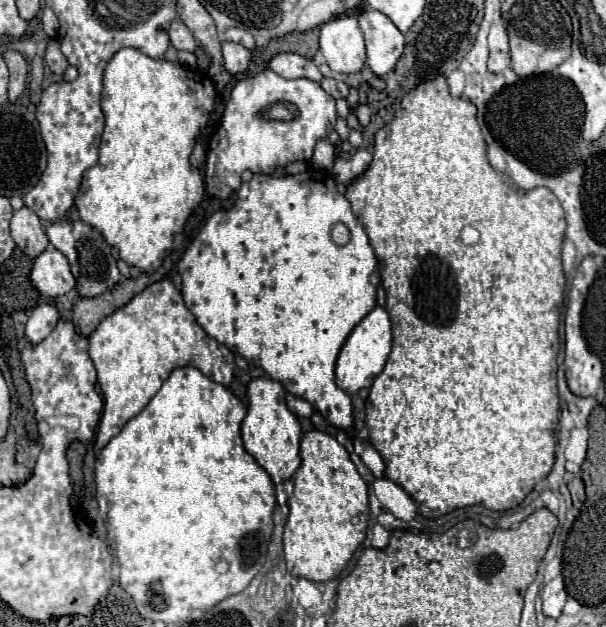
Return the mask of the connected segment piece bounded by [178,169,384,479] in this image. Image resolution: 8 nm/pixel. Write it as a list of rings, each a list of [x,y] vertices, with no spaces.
[[[316,169],[300,173],[300,175],[288,175],[288,177],[254,175],[248,183],[242,183],[238,199],[236,199],[236,203],[234,203],[232,209],[218,211],[218,213],[214,213],[206,221],[206,225],[200,229],[198,237],[192,241],[192,245],[186,249],[184,257],[180,259],[178,273],[182,275],[182,283],[184,283],[182,285],[182,295],[184,295],[186,307],[194,313],[196,321],[204,327],[204,331],[210,337],[214,337],[216,341],[220,341],[222,345],[226,345],[230,351],[242,355],[246,361],[262,367],[272,379],[280,381],[288,393],[306,399],[316,411],[322,413],[322,417],[326,421],[330,421],[334,427],[344,429],[350,435],[350,439],[354,443],[354,453],[362,459],[362,463],[372,471],[372,475],[376,479],[384,477],[384,461],[382,461],[380,453],[372,447],[372,443],[362,443],[358,439],[358,433],[354,429],[354,417],[352,417],[350,397],[342,389],[338,389],[336,377],[334,377],[334,365],[336,365],[338,353],[340,353],[346,337],[350,335],[350,331],[354,329],[354,325],[358,325],[358,321],[362,321],[362,317],[366,317],[366,313],[370,313],[370,309],[376,307],[376,287],[380,283],[380,273],[378,273],[378,261],[376,261],[376,255],[374,255],[374,251],[370,247],[366,231],[358,223],[356,215],[352,213],[348,199],[342,193],[338,193],[332,175],[328,175],[324,171],[316,171]]]

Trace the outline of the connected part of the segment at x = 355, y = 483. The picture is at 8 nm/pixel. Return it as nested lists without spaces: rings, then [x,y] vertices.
[[[322,431],[306,433],[300,443],[300,457],[302,463],[294,473],[294,493],[288,499],[290,515],[284,527],[286,565],[294,577],[304,577],[310,581],[324,583],[334,579],[346,567],[346,563],[352,559],[352,555],[356,553],[356,549],[362,545],[366,537],[364,521],[360,521],[360,513],[368,513],[368,485],[356,471],[348,451],[332,435],[326,435]]]

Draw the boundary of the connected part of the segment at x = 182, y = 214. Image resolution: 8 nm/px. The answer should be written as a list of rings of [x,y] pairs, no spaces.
[[[124,47],[120,49],[108,63],[106,71],[104,71],[104,89],[102,89],[102,111],[104,111],[104,117],[106,117],[106,127],[104,127],[104,133],[102,133],[102,141],[100,141],[100,159],[94,167],[90,167],[86,173],[84,173],[84,179],[82,179],[82,185],[80,185],[80,191],[76,195],[76,209],[78,209],[78,215],[82,221],[86,221],[90,227],[98,229],[102,233],[102,237],[106,239],[108,245],[116,247],[118,253],[120,253],[120,259],[126,261],[128,265],[132,267],[138,267],[140,271],[144,273],[154,273],[164,257],[172,251],[172,243],[174,243],[174,235],[180,233],[184,229],[184,223],[186,219],[190,217],[190,213],[194,211],[194,207],[202,201],[204,197],[204,181],[202,181],[202,175],[198,169],[194,169],[190,165],[190,153],[194,149],[194,143],[196,143],[196,135],[200,131],[200,127],[204,127],[208,123],[208,117],[210,117],[210,97],[212,97],[212,111],[214,111],[214,103],[216,103],[216,89],[214,89],[214,83],[210,83],[210,79],[206,75],[196,75],[196,81],[190,79],[188,71],[178,65],[178,63],[170,63],[166,59],[152,59],[144,53],[140,53],[138,49],[134,47]]]

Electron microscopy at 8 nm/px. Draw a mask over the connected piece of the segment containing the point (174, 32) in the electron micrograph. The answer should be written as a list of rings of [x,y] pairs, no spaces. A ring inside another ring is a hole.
[[[174,19],[172,25],[170,25],[170,41],[176,49],[184,49],[184,51],[194,51],[198,45],[196,45],[196,39],[192,37],[190,29],[180,21],[180,19]]]

